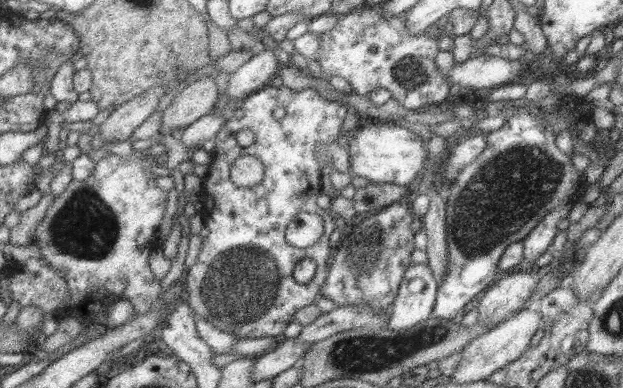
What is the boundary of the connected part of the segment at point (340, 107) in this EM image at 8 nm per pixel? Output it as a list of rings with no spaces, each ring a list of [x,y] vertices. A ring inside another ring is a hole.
[[[270,83],[260,90],[251,92],[244,100],[237,103],[233,116],[227,119],[214,137],[214,149],[211,155],[211,168],[202,179],[199,194],[202,197],[200,214],[202,224],[209,234],[203,239],[197,260],[193,265],[185,268],[183,281],[185,285],[185,300],[187,305],[198,317],[206,319],[213,327],[233,333],[243,339],[249,337],[274,337],[293,321],[293,314],[297,309],[316,303],[320,295],[319,286],[325,281],[329,261],[335,245],[329,245],[329,234],[339,225],[327,210],[320,209],[315,204],[316,197],[321,193],[321,167],[315,161],[317,144],[327,144],[341,134],[341,123],[345,119],[346,104],[328,101],[311,88],[292,90],[283,85],[274,88]],[[283,107],[285,114],[275,120],[273,110]],[[241,129],[250,129],[255,140],[247,146],[241,147],[235,140],[235,133]],[[243,155],[253,155],[261,161],[264,174],[261,181],[250,188],[233,185],[229,179],[231,162]],[[299,212],[319,215],[323,219],[324,233],[321,239],[306,248],[296,248],[287,243],[284,238],[287,223]],[[300,259],[313,259],[316,270],[308,283],[299,284],[293,280],[291,270]]]

